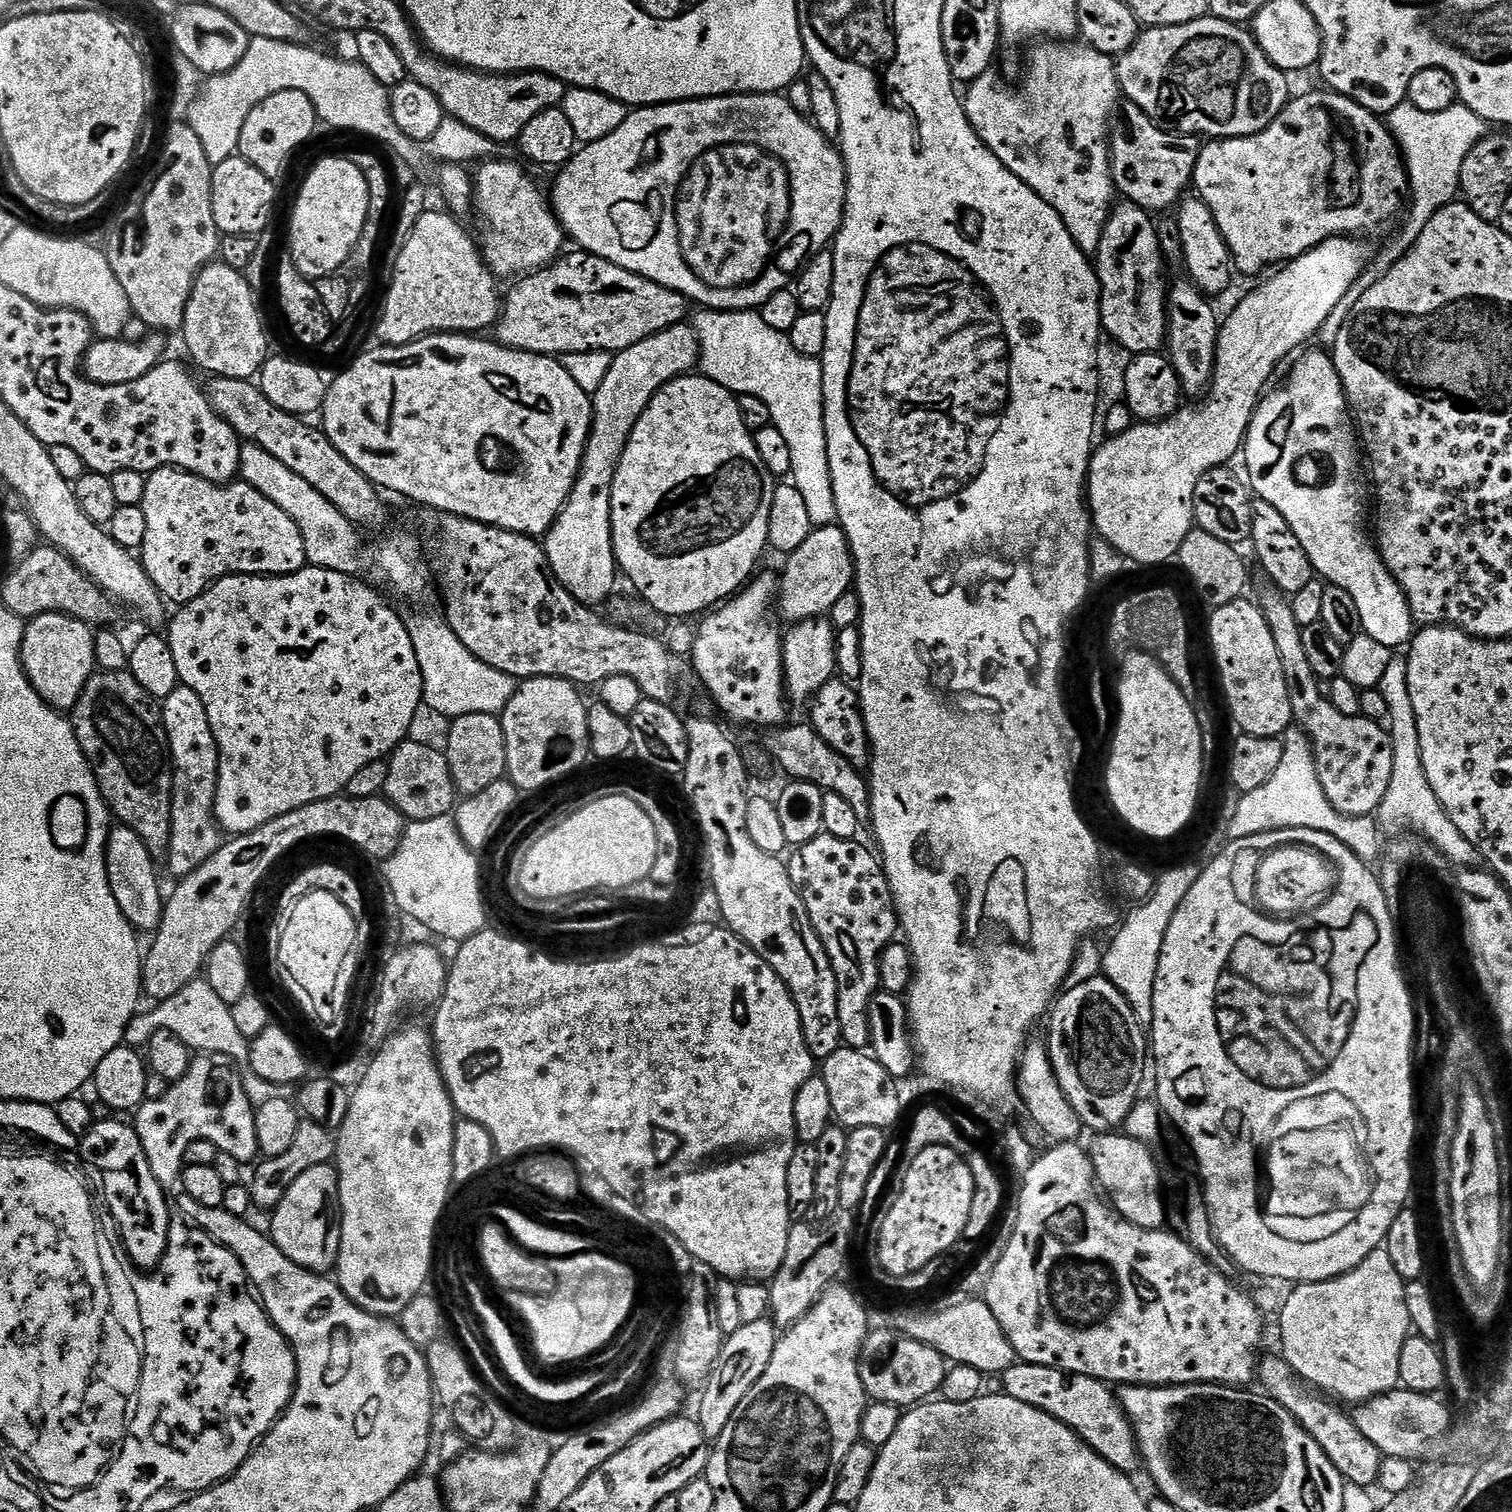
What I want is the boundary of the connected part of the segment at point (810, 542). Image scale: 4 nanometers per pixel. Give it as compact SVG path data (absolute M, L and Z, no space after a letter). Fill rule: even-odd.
M836 524L825 528L813 528L812 533L787 557L788 565L784 576L778 580L778 608L788 622L809 620L832 611L832 607L842 594L846 594L854 584L856 566L852 563L852 551L844 531Z

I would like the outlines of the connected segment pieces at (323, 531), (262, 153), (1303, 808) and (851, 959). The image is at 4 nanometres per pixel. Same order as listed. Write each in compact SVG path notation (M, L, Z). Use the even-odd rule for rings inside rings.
M245 443L240 451L239 475L243 483L254 486L259 493L270 498L270 502L294 518L302 530L306 558L311 567L334 570L354 578L363 575L368 564L370 566L370 552L362 545L363 533L359 527L323 498L310 482L287 469L278 458L267 454L257 444Z
M300 92L274 94L250 110L241 132L239 155L249 160L258 170L262 170L266 178L280 182L288 172L288 163L291 162L292 155L315 134L316 126L318 127L318 119L315 108L306 94Z
M1299 730L1284 733L1284 749L1282 763L1266 786L1258 786L1258 790L1243 793L1238 802L1238 810L1231 819L1228 840L1250 838L1254 834L1266 834L1279 828L1314 828L1316 820L1316 796L1318 800L1318 781L1316 779L1316 763L1312 753L1312 744L1307 736Z
M821 834L810 842L799 845L792 857L787 857L788 877L798 890L806 906L806 914L826 950L836 975L838 990L838 1022L840 1039L847 1047L867 1049L870 1044L870 1022L868 1021L872 995L880 988L880 956L885 946L893 943L898 936L896 907L892 901L892 891L884 873L884 865L871 847L863 848L859 839L843 840Z

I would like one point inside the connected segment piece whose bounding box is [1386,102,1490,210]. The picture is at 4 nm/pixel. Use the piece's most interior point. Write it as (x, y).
(1434, 144)

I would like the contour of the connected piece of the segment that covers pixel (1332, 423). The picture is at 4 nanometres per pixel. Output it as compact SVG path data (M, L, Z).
M1327 351L1307 352L1293 366L1288 381L1277 392L1269 391L1256 405L1242 449L1244 464L1248 467L1246 480L1259 499L1270 502L1270 506L1290 522L1290 530L1294 530L1298 542L1302 542L1302 550L1306 550L1313 569L1328 584L1338 585L1354 598L1362 632L1390 649L1403 649L1414 635L1412 611L1400 584L1388 573L1369 529L1368 532L1364 529L1364 488L1360 485L1362 456L1358 451L1357 429L1350 426L1348 398L1331 355Z

